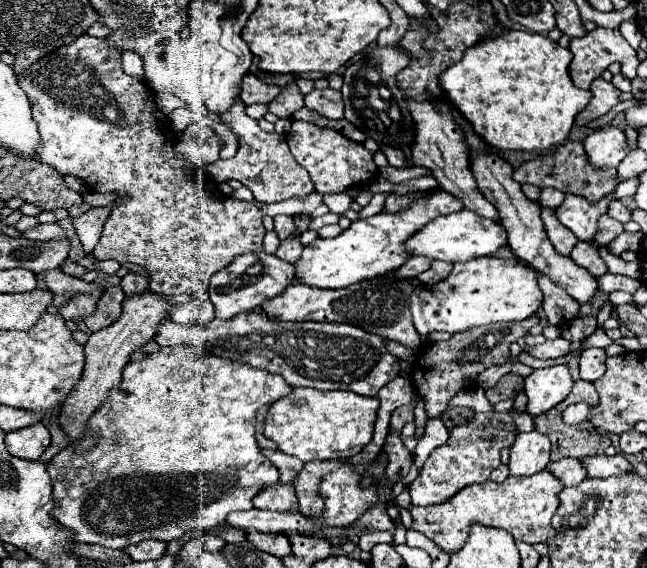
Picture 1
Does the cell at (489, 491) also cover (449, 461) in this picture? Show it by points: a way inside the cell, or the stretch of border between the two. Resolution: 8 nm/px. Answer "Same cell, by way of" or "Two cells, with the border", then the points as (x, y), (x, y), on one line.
Two cells, with the border (411, 503), (416, 506), (439, 504), (455, 496), (460, 490), (464, 489), (464, 486), (469, 486), (473, 483), (484, 483), (490, 479)

